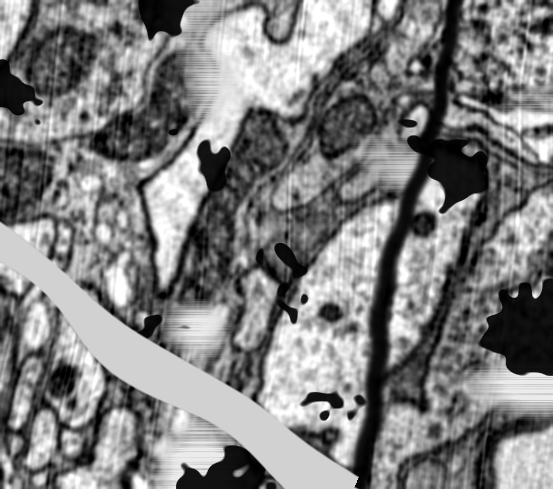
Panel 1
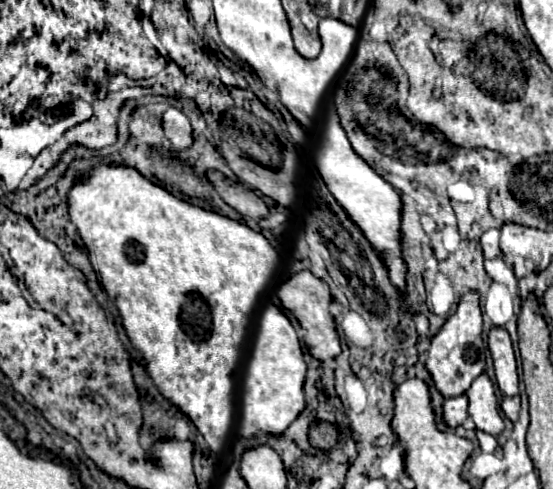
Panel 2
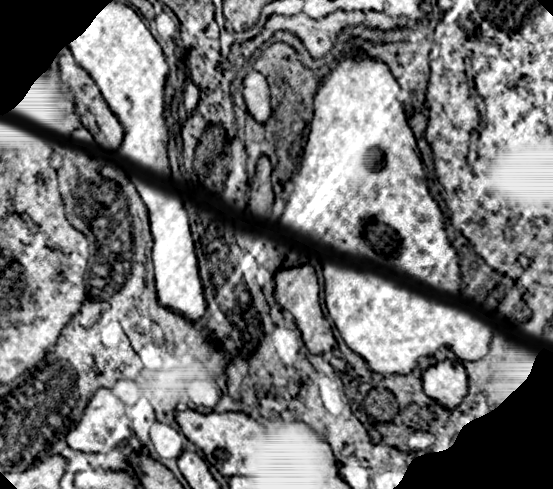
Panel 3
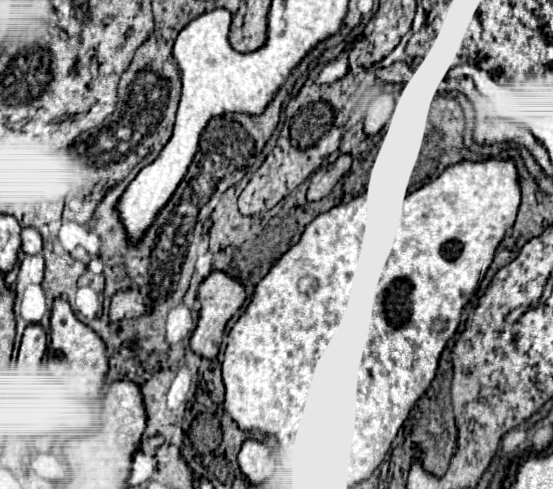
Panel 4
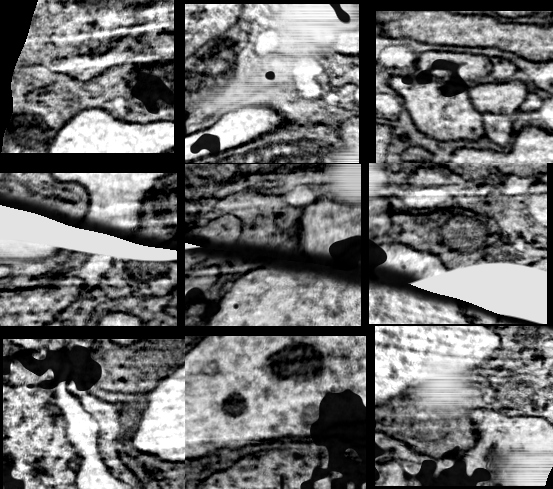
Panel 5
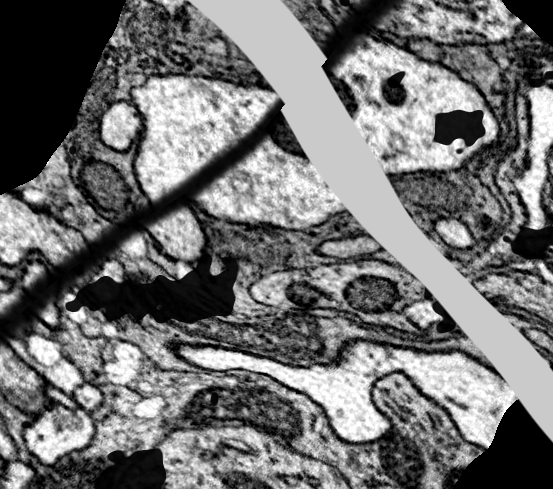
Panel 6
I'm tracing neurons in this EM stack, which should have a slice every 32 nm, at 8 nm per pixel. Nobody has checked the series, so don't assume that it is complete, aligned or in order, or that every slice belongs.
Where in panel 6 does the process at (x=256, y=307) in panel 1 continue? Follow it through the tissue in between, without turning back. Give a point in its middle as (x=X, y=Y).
(x=176, y=231)

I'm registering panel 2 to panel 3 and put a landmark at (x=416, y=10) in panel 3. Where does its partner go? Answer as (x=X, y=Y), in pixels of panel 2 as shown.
(x=7, y=180)

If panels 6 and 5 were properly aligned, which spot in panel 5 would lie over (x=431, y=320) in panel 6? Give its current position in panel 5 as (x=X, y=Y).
(x=86, y=266)

